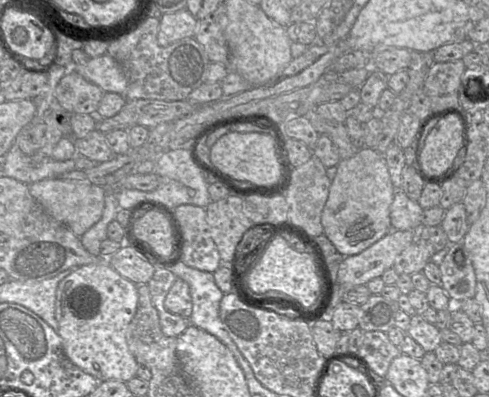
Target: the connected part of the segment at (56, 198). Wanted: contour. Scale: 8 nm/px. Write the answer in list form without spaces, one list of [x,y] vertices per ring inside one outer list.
[[[47,178],[32,183],[29,191],[41,207],[55,220],[81,237],[102,217],[107,190],[86,180]]]

